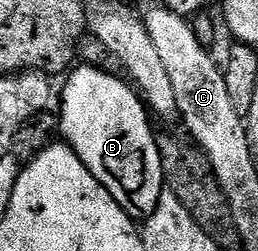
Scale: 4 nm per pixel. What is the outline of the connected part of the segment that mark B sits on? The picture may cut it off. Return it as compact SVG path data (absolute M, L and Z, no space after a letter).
M82 64L69 75L71 78L62 90L60 134L66 145L74 149L76 156L80 156L88 172L92 172L92 176L96 176L96 180L100 180L100 184L108 188L112 200L116 200L116 204L124 208L126 215L135 220L145 220L156 212L164 189L158 138L150 127L151 115L137 89L129 81L108 73L107 69Z

